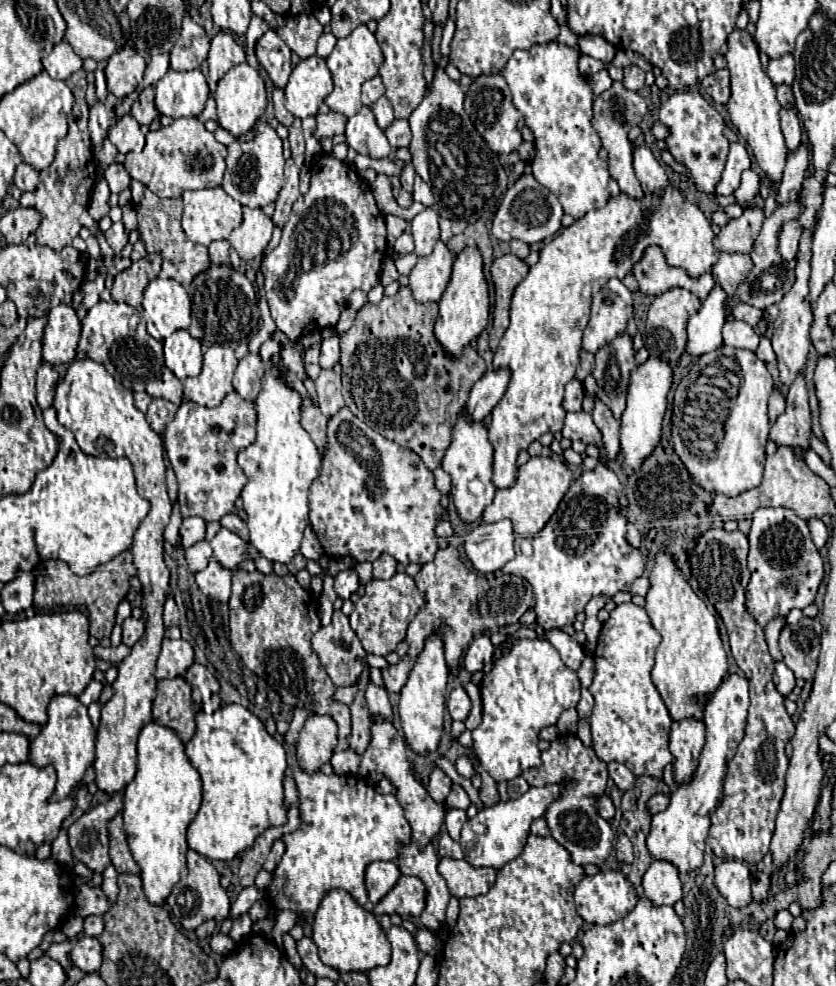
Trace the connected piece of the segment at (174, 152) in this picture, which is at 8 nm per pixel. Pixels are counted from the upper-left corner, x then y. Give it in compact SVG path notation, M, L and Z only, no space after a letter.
M208 98L206 108L192 118L178 118L170 126L162 126L146 134L146 146L140 154L126 154L124 168L134 178L148 186L158 198L180 198L186 190L216 188L222 184L226 170L226 146L204 128L206 120L218 121L216 102Z

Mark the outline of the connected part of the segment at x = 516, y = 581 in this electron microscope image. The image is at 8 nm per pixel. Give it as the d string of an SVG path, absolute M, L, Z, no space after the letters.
M448 546L446 550L438 550L434 560L420 568L420 572L414 576L414 582L424 598L424 606L420 608L420 612L414 616L414 620L408 626L406 656L400 658L398 664L382 668L382 680L384 680L384 686L388 688L388 692L402 690L402 686L406 684L406 680L410 676L412 664L416 662L416 656L424 650L424 640L428 640L428 636L432 636L432 632L442 630L446 664L452 674L458 674L460 658L462 658L466 646L473 640L474 634L510 626L510 624L518 622L518 618L534 606L532 588L526 580L508 576L508 574L484 576L474 570L468 570L460 558L460 552L454 546Z

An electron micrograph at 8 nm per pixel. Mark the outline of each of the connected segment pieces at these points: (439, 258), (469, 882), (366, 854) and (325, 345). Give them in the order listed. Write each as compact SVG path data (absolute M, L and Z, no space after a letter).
M436 242L430 256L418 258L418 264L410 272L410 290L418 304L438 302L450 280L454 254L444 242Z
M442 858L438 864L438 872L446 880L450 894L456 898L486 894L496 880L496 870L474 868L466 860L452 858Z
M296 768L294 780L298 788L300 828L280 838L286 852L272 872L266 896L272 906L300 914L298 924L304 926L304 914L314 914L324 894L332 888L346 890L364 906L368 901L364 868L374 860L396 860L398 846L410 842L410 826L396 796L378 794L364 778L338 778L336 774L326 776L322 772L306 774Z
M330 336L322 342L320 348L320 366L322 368L334 368L334 364L338 362L340 356L340 348L338 348L338 336Z

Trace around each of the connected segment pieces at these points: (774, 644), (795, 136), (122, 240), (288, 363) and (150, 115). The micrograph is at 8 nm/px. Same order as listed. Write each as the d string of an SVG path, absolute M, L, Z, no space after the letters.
M776 618L772 620L766 628L764 628L764 634L766 634L766 642L768 642L768 648L770 648L770 654L774 660L778 660L778 636L780 636L780 630L784 626L784 618Z
M784 108L780 112L780 118L782 118L782 134L786 140L786 148L788 148L788 154L792 154L800 146L800 136L802 136L800 120L796 110L784 110Z
M114 222L104 236L106 236L106 242L110 244L110 248L112 248L116 254L118 254L118 252L126 246L126 242L128 242L128 234L126 234L122 222Z
M276 330L274 334L272 334L272 338L280 344L280 358L282 358L282 364L290 370L290 372L294 372L300 380L306 380L306 368L304 368L304 360L302 360L302 354L298 352L298 348L296 348L296 344L294 342L290 342L286 336L284 336L284 332L280 332L280 330Z
M146 86L136 102L132 104L132 110L130 110L130 116L140 124L140 126L150 126L154 120L158 120L158 110L154 106L154 86Z

